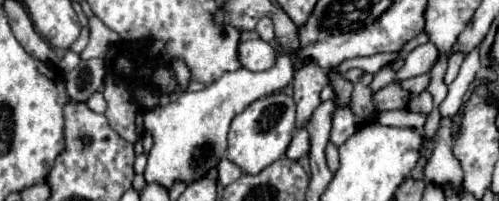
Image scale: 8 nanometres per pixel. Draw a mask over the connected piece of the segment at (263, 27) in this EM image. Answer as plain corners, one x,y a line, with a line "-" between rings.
268,17
260,19
260,21
258,21
258,25
256,25
256,31
258,31
258,35
260,35
266,43
274,43
275,34
272,19
268,19

